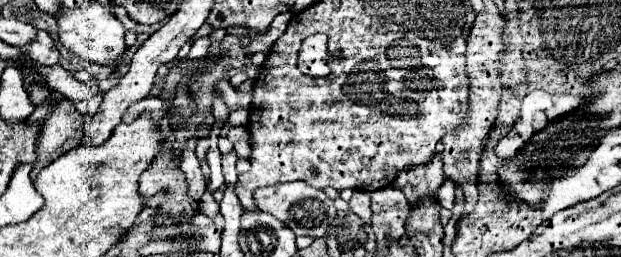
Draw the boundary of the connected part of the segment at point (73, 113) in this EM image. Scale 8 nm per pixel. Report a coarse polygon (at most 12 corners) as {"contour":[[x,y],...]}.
{"contour":[[50,94],[54,110],[36,140],[30,178],[84,140],[76,104]]}

